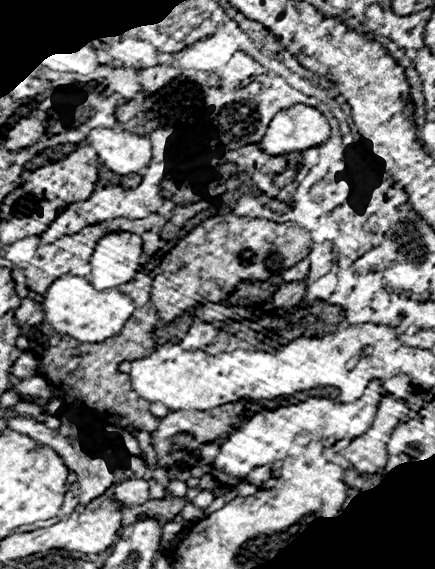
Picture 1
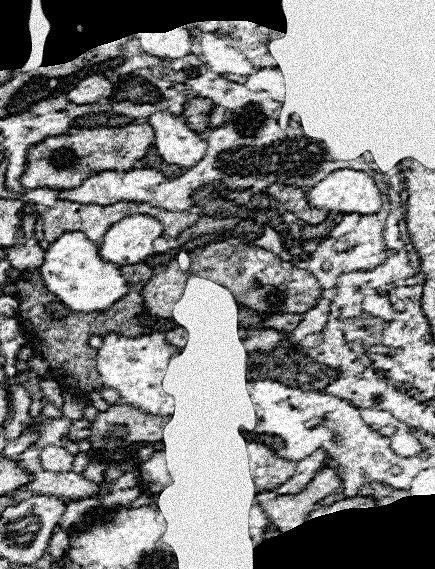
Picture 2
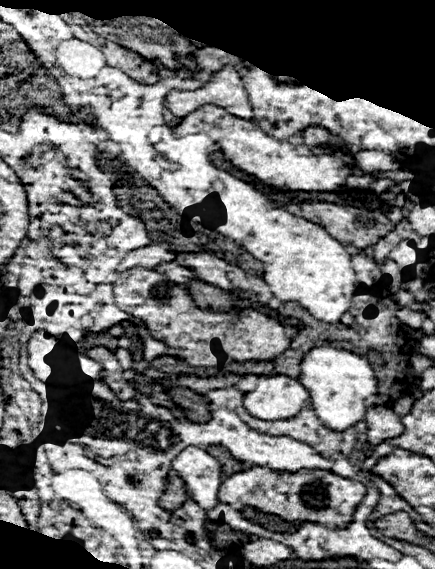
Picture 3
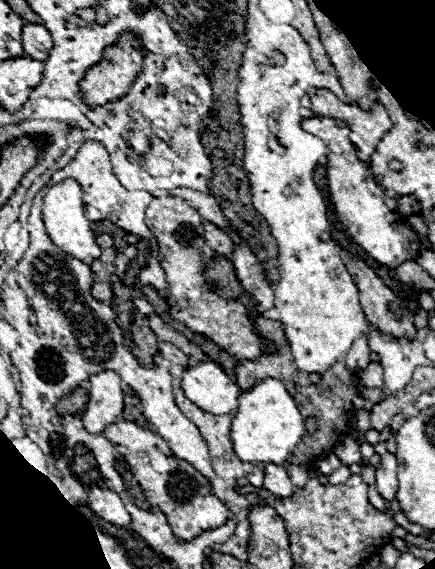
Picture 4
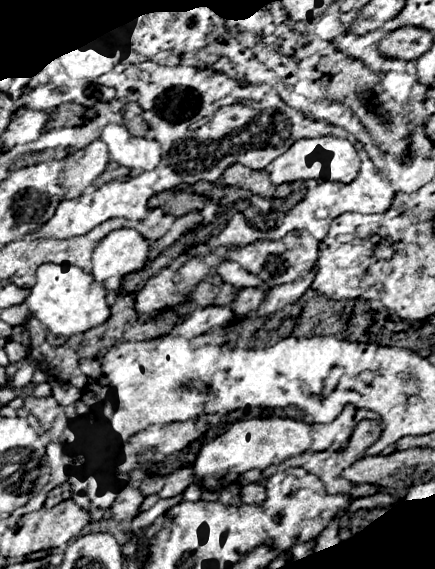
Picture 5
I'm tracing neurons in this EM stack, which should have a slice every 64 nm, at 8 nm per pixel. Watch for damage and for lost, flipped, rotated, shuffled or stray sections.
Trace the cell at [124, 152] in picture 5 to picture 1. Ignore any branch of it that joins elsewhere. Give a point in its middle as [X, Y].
[123, 151]

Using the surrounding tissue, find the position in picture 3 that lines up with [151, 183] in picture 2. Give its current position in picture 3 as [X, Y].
[236, 444]

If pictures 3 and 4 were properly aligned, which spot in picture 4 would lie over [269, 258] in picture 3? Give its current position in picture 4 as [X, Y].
[292, 277]

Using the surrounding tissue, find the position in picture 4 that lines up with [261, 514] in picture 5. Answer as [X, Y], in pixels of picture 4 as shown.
[430, 188]

